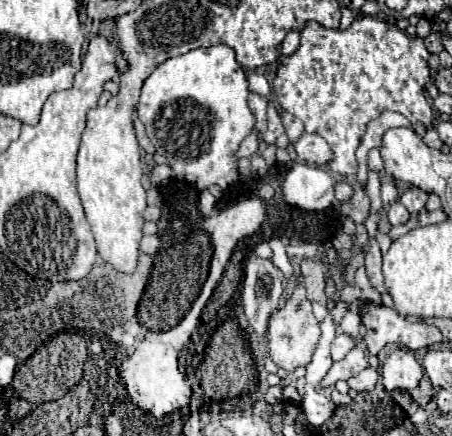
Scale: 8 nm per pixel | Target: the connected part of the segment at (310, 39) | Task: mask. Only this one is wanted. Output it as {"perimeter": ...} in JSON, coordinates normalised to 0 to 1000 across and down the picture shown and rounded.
{"perimeter":[[[799,37],[777,50],[768,69],[723,69],[701,50],[679,50],[666,69],[666,106],[644,128],[617,128],[617,156],[604,183],[604,211],[617,243],[675,284],[675,303],[697,303],[723,321],[737,344],[737,367],[723,376],[732,394],[754,404],[790,399],[785,344],[794,339],[812,284],[830,275],[843,257],[869,252],[892,261],[914,298],[936,312],[949,289],[958,289],[958,248],[945,229],[945,197],[954,193],[949,170],[949,119],[927,83],[900,83],[874,55],[856,55],[830,37]]]}

